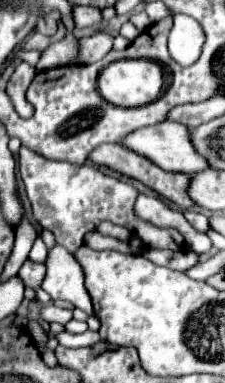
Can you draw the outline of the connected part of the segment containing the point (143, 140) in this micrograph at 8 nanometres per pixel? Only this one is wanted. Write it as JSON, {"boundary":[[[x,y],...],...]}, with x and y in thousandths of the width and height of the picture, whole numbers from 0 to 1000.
{"boundary":[[[729,316],[720,326],[684,326],[667,337],[613,337],[596,347],[578,347],[578,358],[560,358],[560,368],[542,368],[569,389],[596,389],[613,399],[631,399],[640,410],[667,410],[702,436],[738,441],[738,446],[782,446],[782,452],[880,452],[924,441],[924,420],[871,394],[871,384],[853,379],[853,358],[844,358],[844,337],[809,321],[782,316]]]}

